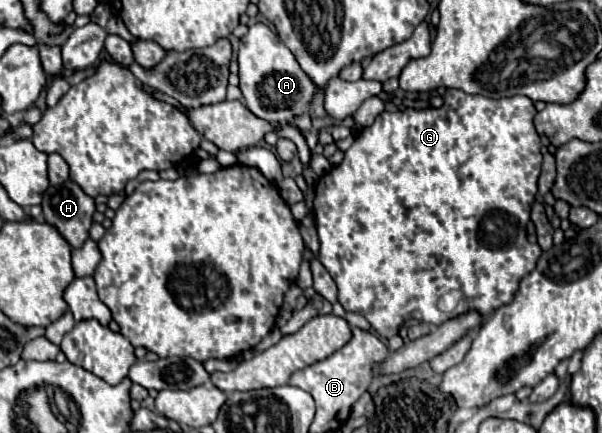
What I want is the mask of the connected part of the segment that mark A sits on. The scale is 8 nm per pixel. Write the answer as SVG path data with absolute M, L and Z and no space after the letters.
M265 23L251 25L249 33L241 37L237 61L243 105L259 119L269 123L291 123L311 107L311 101L315 97L313 81L309 81L307 73L297 65L297 59L279 39L279 35Z

